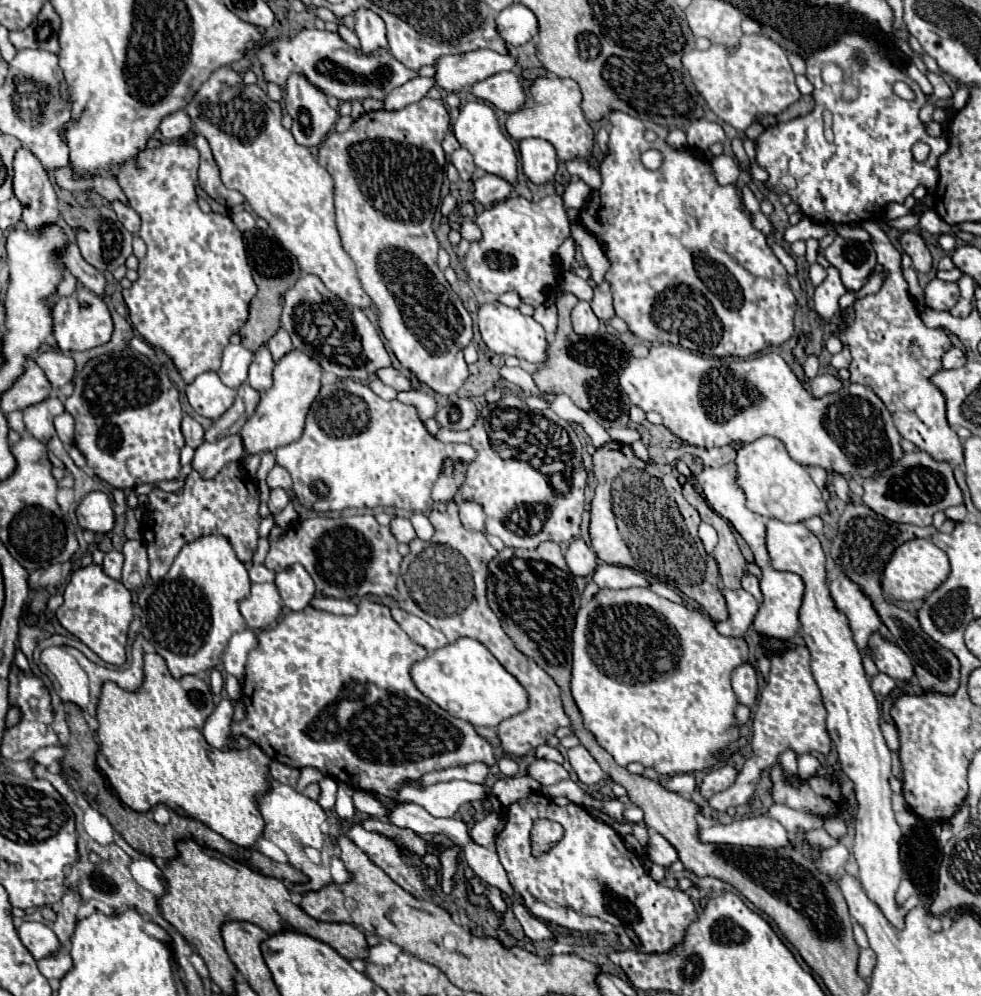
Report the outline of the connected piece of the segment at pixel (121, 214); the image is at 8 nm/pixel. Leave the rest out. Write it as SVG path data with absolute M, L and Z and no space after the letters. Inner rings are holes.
M112 202L112 210L116 212L118 220L122 222L122 226L132 232L132 234L138 234L138 226L140 226L140 218L136 214L136 210L132 210L130 206L124 206L122 202Z

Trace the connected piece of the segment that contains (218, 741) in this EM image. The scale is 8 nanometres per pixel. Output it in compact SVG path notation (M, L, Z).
M222 700L228 702L228 706L218 704L214 714L208 718L206 726L204 726L204 738L212 748L222 748L228 744L228 736L230 732L230 722L232 722L232 704L230 700Z

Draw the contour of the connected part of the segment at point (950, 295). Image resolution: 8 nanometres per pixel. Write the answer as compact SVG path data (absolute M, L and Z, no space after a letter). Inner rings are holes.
M930 280L928 286L924 288L924 296L926 296L926 306L932 310L950 310L956 302L958 302L958 286L952 282L944 282L944 280Z

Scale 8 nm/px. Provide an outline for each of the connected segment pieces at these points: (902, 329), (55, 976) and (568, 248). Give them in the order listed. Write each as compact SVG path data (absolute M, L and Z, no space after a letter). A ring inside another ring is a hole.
M876 220L864 222L862 228L872 234L872 244L878 254L878 262L886 270L886 280L876 294L854 302L854 322L840 330L840 340L852 354L852 364L848 368L850 382L864 384L874 390L890 410L894 426L902 438L910 440L920 450L926 450L934 460L962 464L964 448L958 434L946 422L946 398L932 382L932 376L942 370L942 356L952 348L952 340L944 328L928 328L922 322L910 298L908 282L902 276L900 252L890 244Z
M60 950L58 954L52 954L50 958L38 960L38 968L48 980L62 980L64 974L72 970L72 958L68 952Z
M568 238L568 240L558 248L558 260L560 260L562 266L568 266L568 268L570 268L570 264L572 264L572 260L574 260L574 240L572 240L572 238Z

